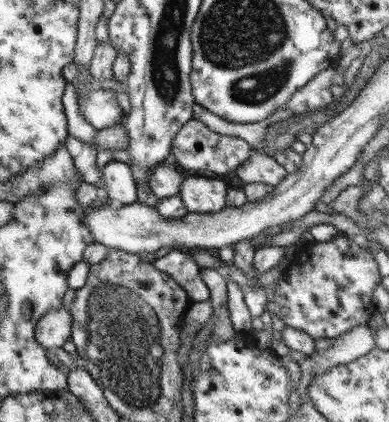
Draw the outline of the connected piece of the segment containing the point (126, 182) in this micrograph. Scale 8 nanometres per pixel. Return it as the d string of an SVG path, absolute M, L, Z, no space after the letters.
M111 161L107 162L105 166L100 170L102 184L105 189L101 190L102 192L106 192L107 195L101 195L106 200L117 200L123 205L128 205L136 202L136 182L134 181L131 170L129 170L129 165Z

